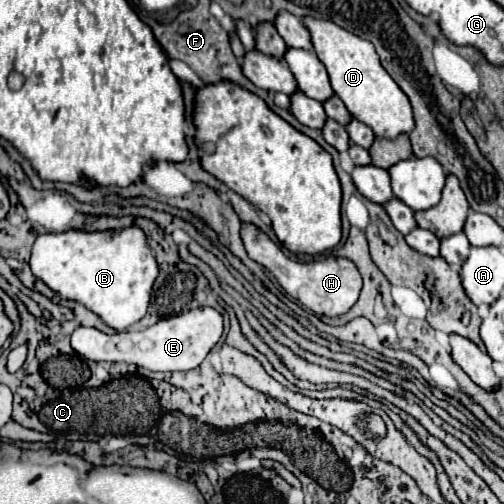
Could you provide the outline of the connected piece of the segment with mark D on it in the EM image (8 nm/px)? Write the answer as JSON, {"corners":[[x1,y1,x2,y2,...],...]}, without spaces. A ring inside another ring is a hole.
{"corners":[[301,19,311,33,313,49,319,61,327,67,335,95,347,105,351,115,361,123,369,125,377,137,395,139,401,133,411,133,415,129,413,109,407,95,391,79,391,75,381,67,379,55,371,41,343,31,335,23,321,19]]}

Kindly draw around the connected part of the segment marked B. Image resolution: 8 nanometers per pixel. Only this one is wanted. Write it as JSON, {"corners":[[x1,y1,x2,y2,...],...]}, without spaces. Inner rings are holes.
{"corners":[[139,227,99,233,65,231,39,235,31,251,31,271,57,295,85,305,115,331,125,331,143,319,151,301,153,281,159,273,145,233]]}

